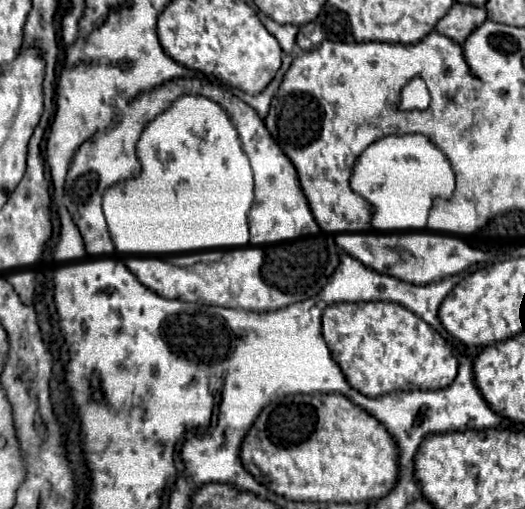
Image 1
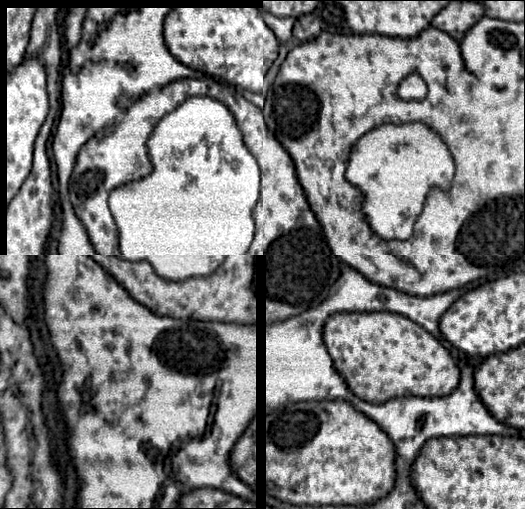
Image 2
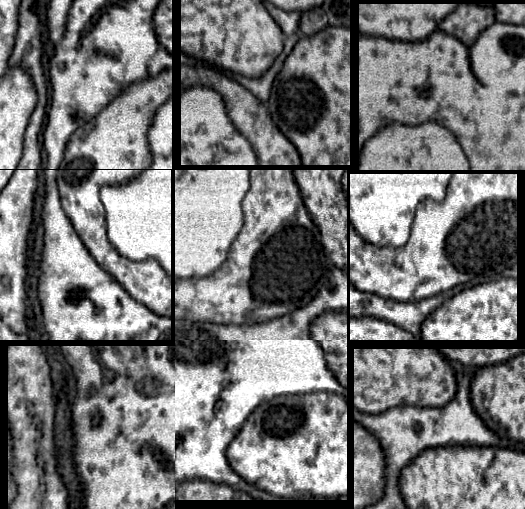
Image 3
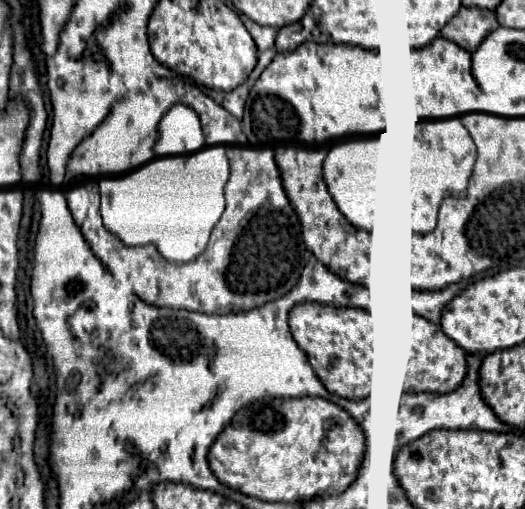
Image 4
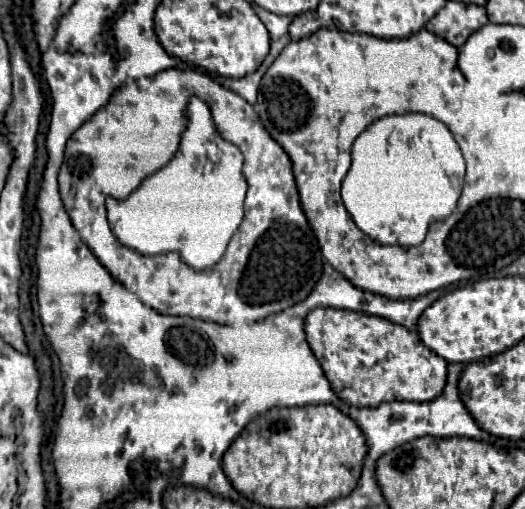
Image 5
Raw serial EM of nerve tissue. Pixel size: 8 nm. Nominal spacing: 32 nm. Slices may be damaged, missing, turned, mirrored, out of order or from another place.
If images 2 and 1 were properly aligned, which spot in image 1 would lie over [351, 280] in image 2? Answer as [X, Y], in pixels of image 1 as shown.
[347, 269]

